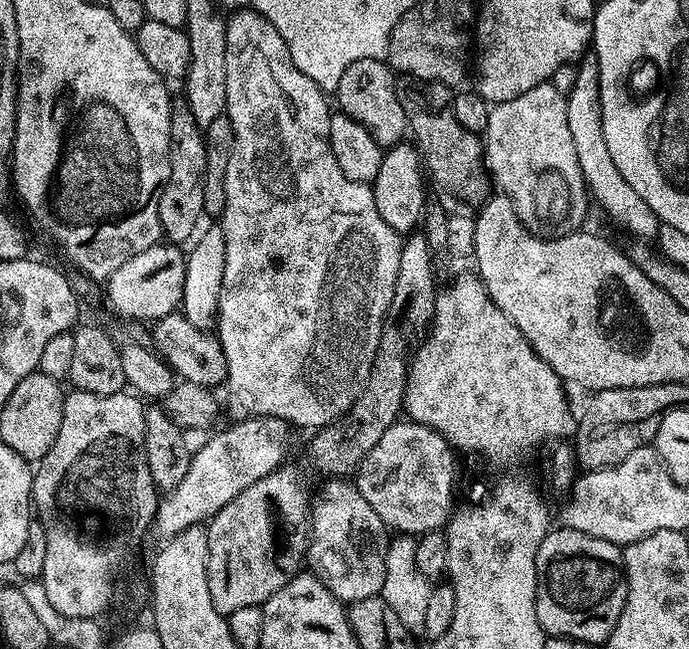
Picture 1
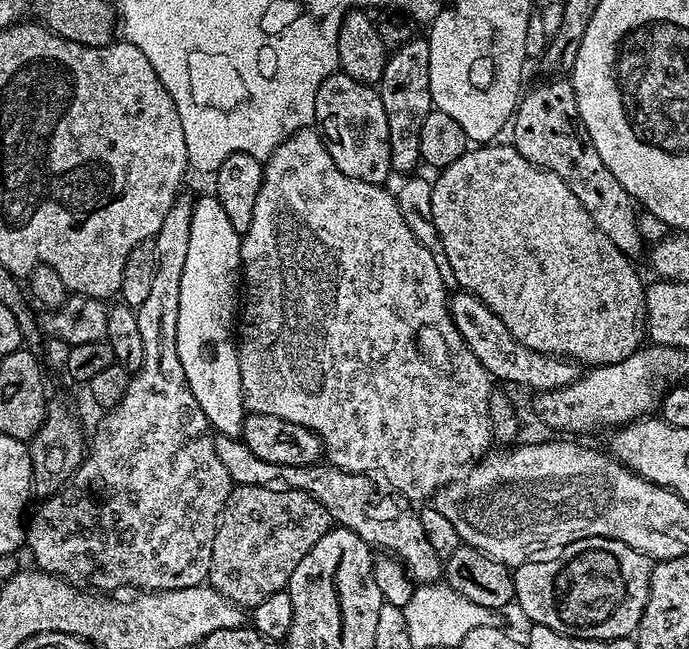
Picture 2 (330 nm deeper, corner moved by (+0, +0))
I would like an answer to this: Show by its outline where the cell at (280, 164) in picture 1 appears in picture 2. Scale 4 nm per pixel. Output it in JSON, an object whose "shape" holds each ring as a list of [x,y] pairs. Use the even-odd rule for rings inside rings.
{"shape":[[[306,127],[287,136],[263,161],[263,166],[264,177],[258,190],[258,202],[254,204],[254,218],[250,230],[243,233],[240,241],[242,311],[238,316],[238,351],[245,409],[258,414],[274,414],[274,418],[286,418],[286,422],[306,426],[306,430],[315,432],[320,440],[327,463],[336,468],[373,477],[413,502],[427,496],[428,499],[435,497],[439,488],[463,473],[494,444],[490,420],[494,381],[454,326],[448,309],[450,292],[444,289],[445,273],[437,253],[424,248],[422,242],[414,238],[410,226],[406,226],[399,199],[393,193],[391,196],[387,187],[358,182],[358,178],[350,178],[334,166],[334,158],[330,158],[319,131]]]}

